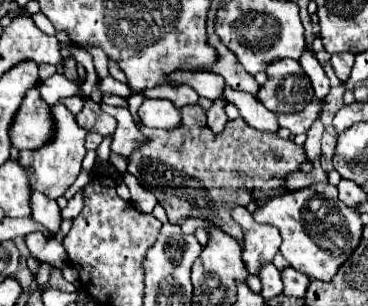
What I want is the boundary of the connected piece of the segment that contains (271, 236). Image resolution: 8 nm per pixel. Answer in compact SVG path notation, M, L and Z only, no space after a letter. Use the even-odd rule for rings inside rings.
M235 208L233 210L235 222L241 224L245 234L243 244L243 260L247 264L247 270L251 274L259 274L259 266L273 262L275 254L281 246L281 234L269 224L259 224L253 220L247 208Z

